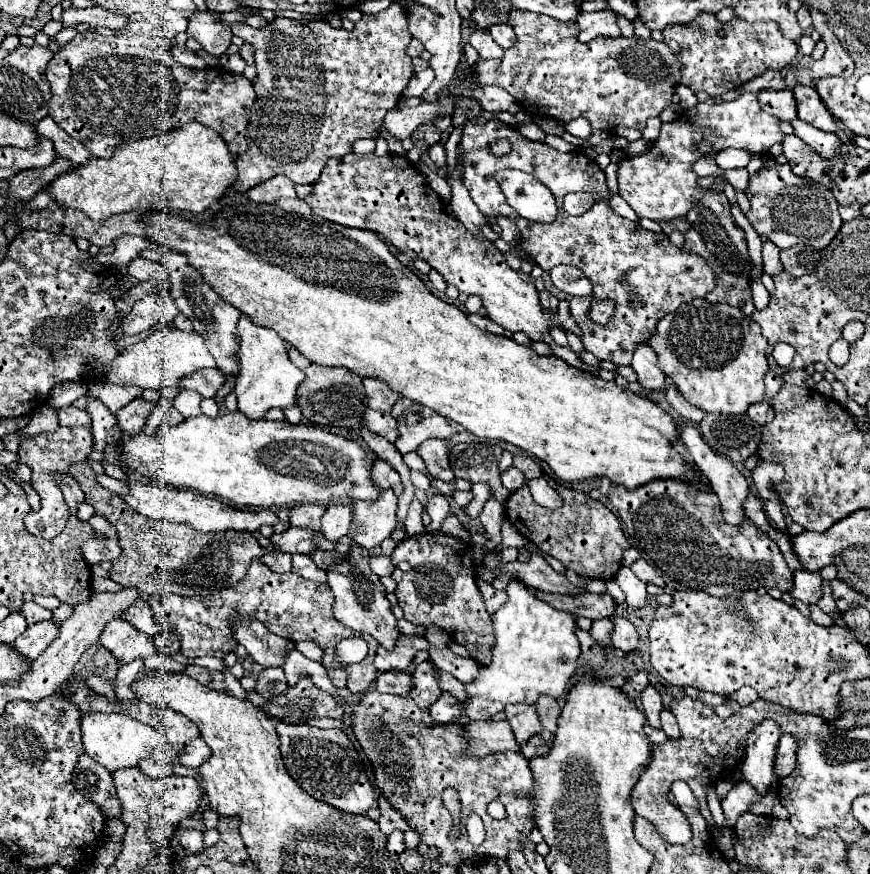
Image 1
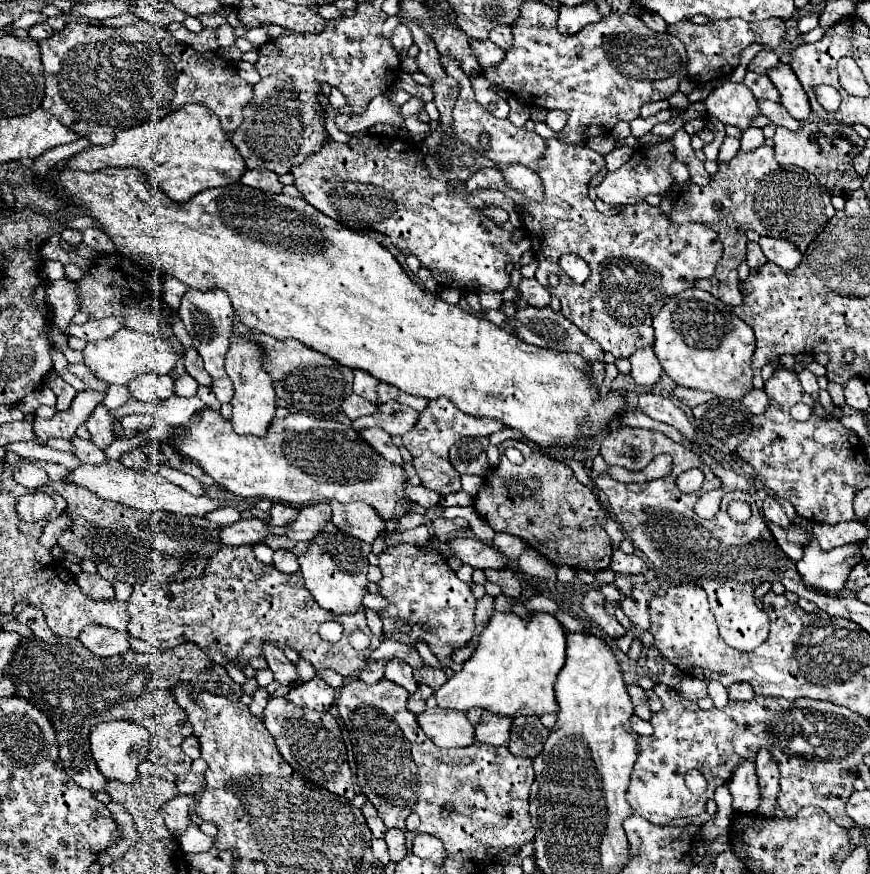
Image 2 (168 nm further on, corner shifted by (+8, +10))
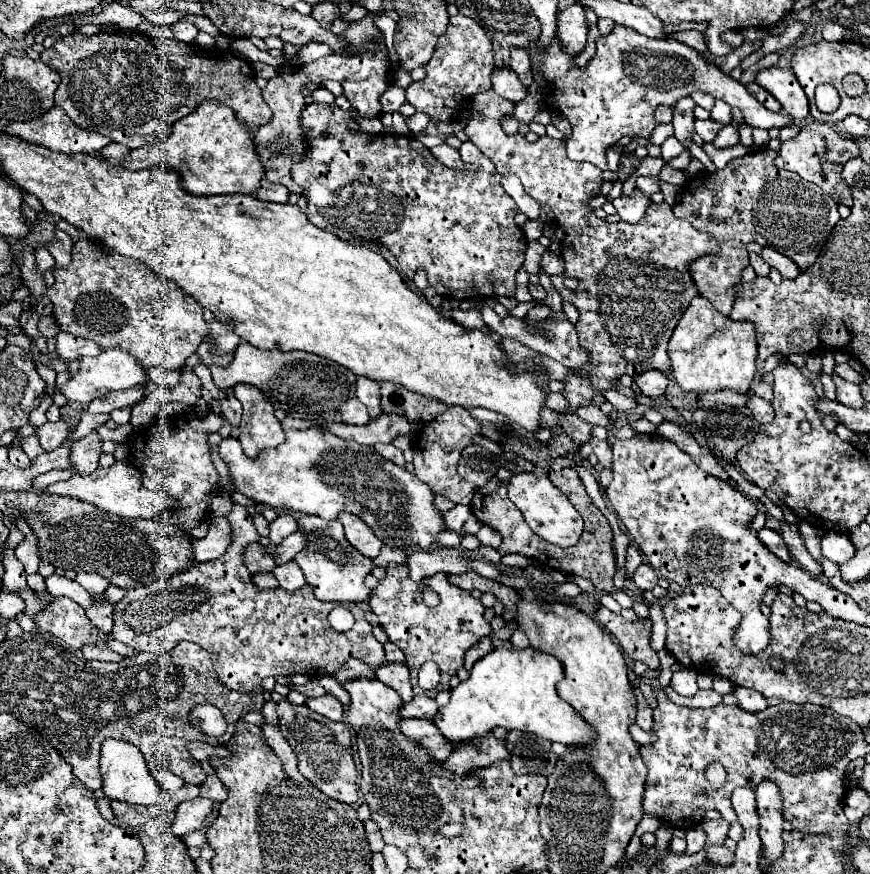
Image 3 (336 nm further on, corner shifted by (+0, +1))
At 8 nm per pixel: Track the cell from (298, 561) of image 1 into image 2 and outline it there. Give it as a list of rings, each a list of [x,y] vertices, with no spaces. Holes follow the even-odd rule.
[[[287,549],[275,551],[275,555],[273,555],[273,565],[275,565],[279,571],[283,571],[283,573],[295,573],[295,571],[299,571],[297,555],[293,555],[293,553],[287,551]]]

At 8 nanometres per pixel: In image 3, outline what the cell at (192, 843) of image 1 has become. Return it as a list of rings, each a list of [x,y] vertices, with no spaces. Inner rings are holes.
[[[193,798],[179,804],[173,822],[173,834],[177,838],[183,838],[185,834],[199,830],[211,810],[213,810],[213,802],[207,798]]]

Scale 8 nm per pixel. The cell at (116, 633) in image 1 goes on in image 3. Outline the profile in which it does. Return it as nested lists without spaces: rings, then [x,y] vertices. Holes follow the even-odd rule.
[[[101,644],[83,646],[81,650],[83,650],[85,660],[103,660],[103,662],[119,662],[119,660],[123,660],[121,654],[113,652],[113,650],[107,648],[107,646],[101,646]]]

